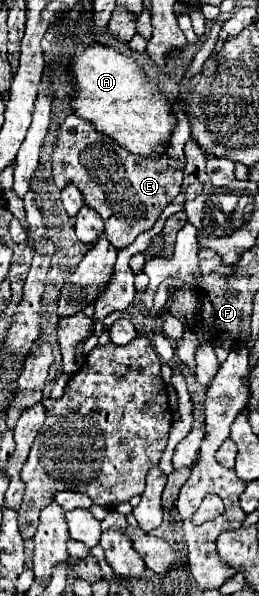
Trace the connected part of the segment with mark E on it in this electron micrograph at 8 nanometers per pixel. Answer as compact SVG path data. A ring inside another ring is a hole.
M68 115L66 121L60 125L58 129L58 145L52 153L52 177L58 189L64 189L66 185L76 185L80 189L80 193L84 195L86 205L90 205L92 209L96 209L104 223L106 223L106 237L108 241L116 247L116 249L124 249L128 247L140 233L148 231L154 227L154 223L158 221L160 213L164 211L164 207L180 193L182 187L182 165L178 169L170 167L170 157L168 155L158 155L154 159L144 159L140 155L134 155L130 151L126 151L122 145L118 145L114 139L110 139L104 133L98 133L96 127L86 121L80 119L76 115Z

